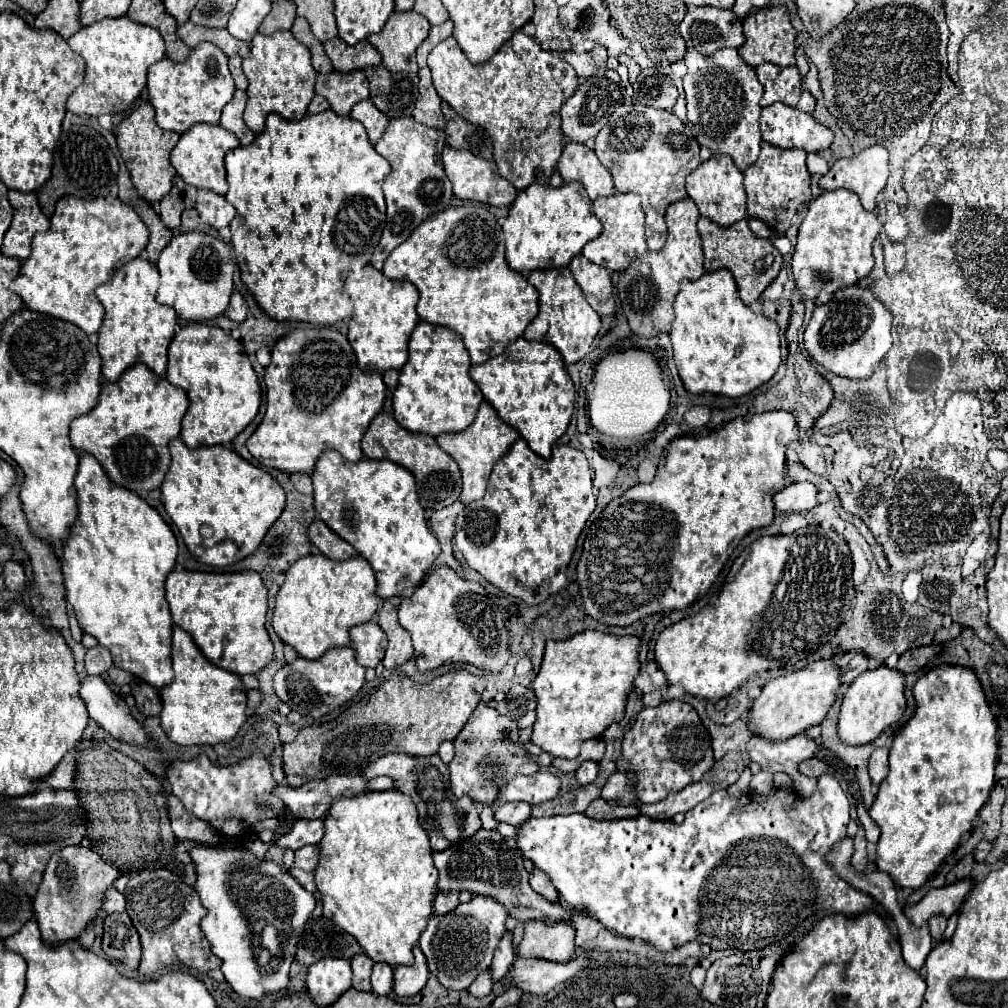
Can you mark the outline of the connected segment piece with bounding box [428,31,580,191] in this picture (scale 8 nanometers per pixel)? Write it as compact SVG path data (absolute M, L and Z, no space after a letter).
M516 31L500 51L482 65L472 65L460 51L454 37L438 43L428 55L432 83L440 99L460 117L480 125L492 137L494 161L500 175L518 191L540 183L548 185L550 175L564 149L560 109L578 89L578 75L564 59L554 59L532 37Z

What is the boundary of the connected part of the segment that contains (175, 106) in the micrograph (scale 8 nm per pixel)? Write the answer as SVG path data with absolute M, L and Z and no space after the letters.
M200 43L182 63L174 63L172 59L164 57L148 69L150 103L156 111L156 123L166 131L184 133L196 123L216 125L234 91L236 87L228 71L228 57L212 43Z

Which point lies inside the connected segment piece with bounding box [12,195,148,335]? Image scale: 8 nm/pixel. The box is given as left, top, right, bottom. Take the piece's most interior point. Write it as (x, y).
(89, 239)

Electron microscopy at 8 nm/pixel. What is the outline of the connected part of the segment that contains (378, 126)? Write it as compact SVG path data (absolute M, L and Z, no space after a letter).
M366 99L366 101L358 103L356 107L352 107L350 117L360 121L366 127L366 133L368 133L368 139L370 139L372 145L382 137L384 129L390 123L390 119L382 111L378 111L370 99Z

